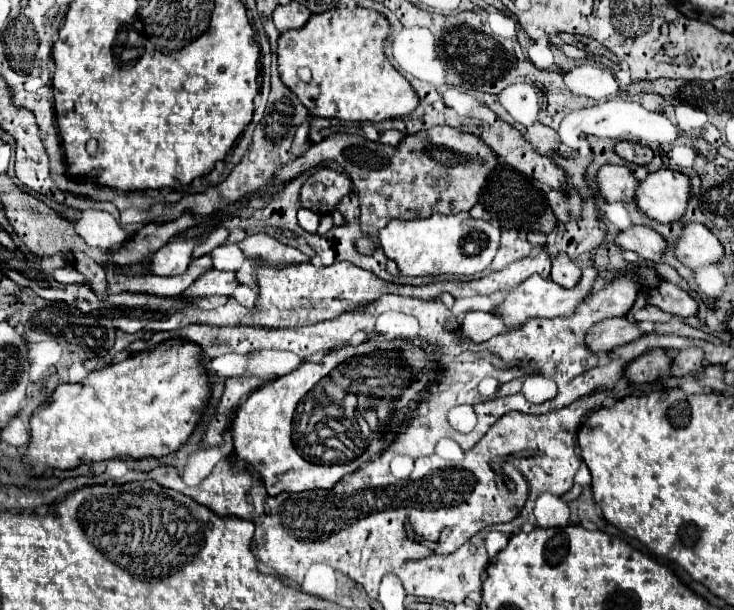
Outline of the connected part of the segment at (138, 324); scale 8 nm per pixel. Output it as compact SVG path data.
M121 315L117 320L119 328L126 333L135 333L143 328L142 321L139 319L131 319L128 316Z

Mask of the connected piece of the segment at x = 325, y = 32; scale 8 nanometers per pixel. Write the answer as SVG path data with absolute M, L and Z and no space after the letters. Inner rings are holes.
M336 7L312 15L302 29L280 35L278 41L280 79L308 107L310 115L316 117L338 117L342 121L384 121L384 119L410 115L420 105L420 97L416 95L414 87L406 81L406 77L402 77L402 73L390 65L384 53L386 41L390 37L390 29L392 29L390 21L382 13L364 7L356 7L356 9ZM300 67L310 69L312 79L308 83L298 77Z

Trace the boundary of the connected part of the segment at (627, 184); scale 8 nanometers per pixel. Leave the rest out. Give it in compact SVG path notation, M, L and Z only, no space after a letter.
M604 165L598 175L596 175L600 195L606 201L616 201L616 203L630 203L636 197L636 187L638 179L632 175L628 167L618 167L618 165Z

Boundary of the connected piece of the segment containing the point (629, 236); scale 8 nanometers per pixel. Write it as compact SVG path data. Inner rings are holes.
M634 225L628 231L622 231L616 237L616 243L622 249L636 251L642 259L648 259L654 263L660 263L662 255L668 249L668 241L660 233L656 233L654 229L648 229L648 227L638 227L638 225Z

